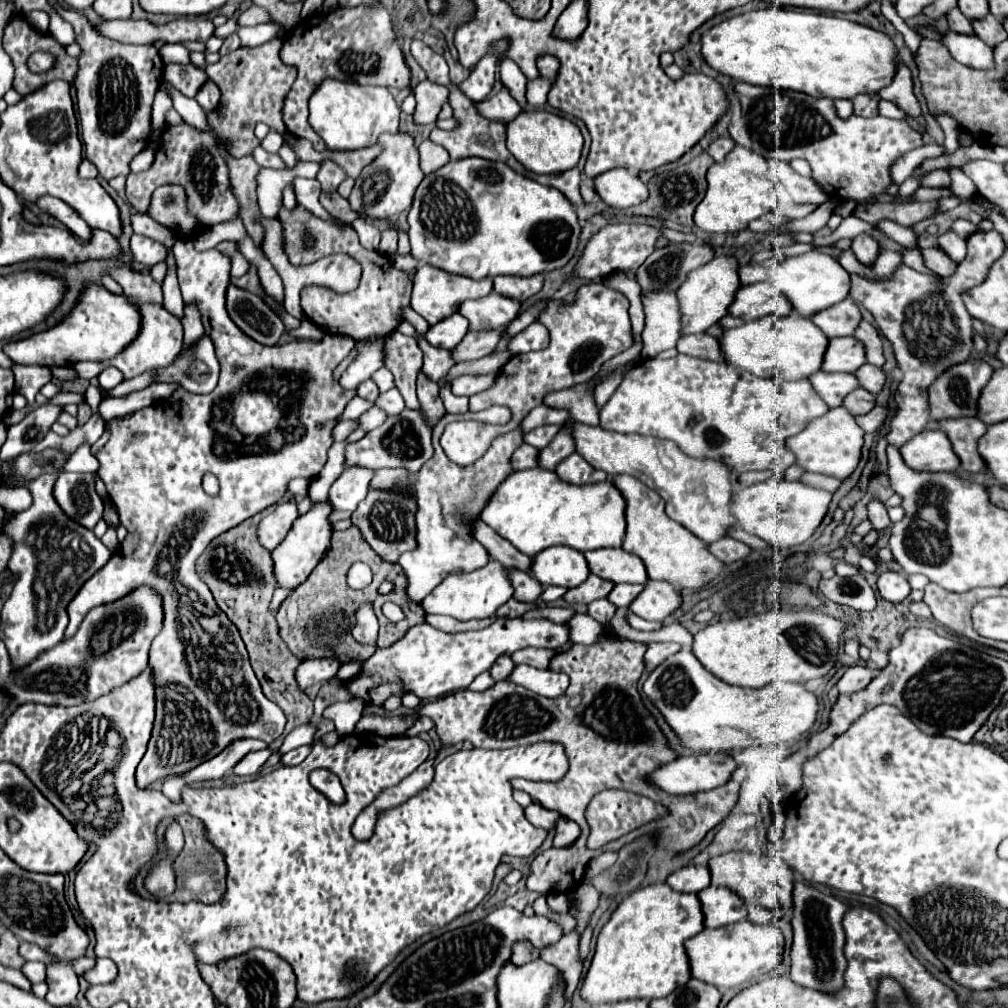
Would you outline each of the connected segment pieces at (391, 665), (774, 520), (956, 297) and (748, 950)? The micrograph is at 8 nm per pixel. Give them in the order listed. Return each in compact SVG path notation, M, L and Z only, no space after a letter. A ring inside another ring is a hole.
M497 618L489 628L477 632L457 632L447 634L429 624L413 626L399 642L389 648L377 650L369 660L365 660L363 670L347 680L347 690L351 696L365 700L367 704L383 706L383 702L397 694L415 692L423 698L439 698L449 692L467 688L475 676L489 670L495 660L503 654L513 654L521 648L561 648L569 642L569 626L555 624L547 618Z
M779 476L739 490L731 500L731 514L737 518L745 532L763 538L775 548L791 548L813 536L827 514L829 502L831 494L827 490L807 486L799 480L791 482Z
M997 230L973 232L967 238L967 256L957 266L957 272L949 278L933 278L929 274L915 272L913 268L901 264L885 280L867 280L859 274L851 274L851 292L853 300L865 306L877 322L881 334L893 344L895 358L903 370L903 380L897 388L897 406L899 412L891 420L891 430L887 434L887 444L901 448L907 440L917 436L929 422L927 410L927 390L931 382L947 366L955 362L967 362L973 352L973 318L967 314L967 308L961 306L961 294L987 278L991 264L1003 254L1005 244Z
M743 918L735 924L727 924L725 928L719 928L719 930L705 928L703 932L699 932L697 936L693 936L691 940L685 942L685 950L687 950L689 962L691 962L691 976L693 978L709 982L717 988L733 988L733 986L761 978L761 976L769 974L771 970L775 970L777 964L783 960L785 942L783 942L783 932L772 923L772 920L769 924L753 924L753 922L749 922L749 918Z

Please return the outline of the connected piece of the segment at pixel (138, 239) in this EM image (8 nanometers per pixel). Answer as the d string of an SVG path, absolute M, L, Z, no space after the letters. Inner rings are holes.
M133 234L133 238L131 238L131 254L135 256L137 262L147 264L147 266L155 266L159 260L167 258L167 248L161 242L155 242L151 238Z

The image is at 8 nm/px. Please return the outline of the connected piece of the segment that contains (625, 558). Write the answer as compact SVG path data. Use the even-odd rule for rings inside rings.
M599 548L585 552L589 570L609 582L645 584L648 580L643 560L623 548Z

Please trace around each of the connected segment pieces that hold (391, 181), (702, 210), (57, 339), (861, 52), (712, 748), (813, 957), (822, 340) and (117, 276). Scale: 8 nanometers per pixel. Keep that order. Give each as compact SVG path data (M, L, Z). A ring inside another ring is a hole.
M407 132L381 134L379 146L381 154L361 170L349 196L351 208L357 214L365 214L369 220L385 220L391 216L399 216L403 210L411 206L413 194L419 182L423 180L423 172L419 166L419 152L411 134Z
M735 146L723 162L713 162L707 170L707 194L695 210L695 226L709 234L725 234L745 230L747 224L767 214L777 204L775 180L769 172L769 164L761 154L755 154L743 146Z
M87 284L79 296L77 306L53 328L33 334L25 340L9 342L3 352L17 364L37 366L71 366L81 360L101 360L119 354L139 332L139 312L125 298L111 294L99 284Z
M771 6L765 10L751 10L733 18L723 20L721 24L709 28L701 36L701 56L713 70L737 80L755 86L773 86L779 90L795 90L811 94L817 98L855 98L863 92L879 92L889 86L895 76L895 56L897 50L891 38L873 28L861 26L851 20L823 16L815 12L795 12L795 8Z
M679 650L677 654L661 662L657 670L653 670L649 678L643 682L643 692L659 708L669 726L677 732L683 746L691 748L693 752L731 752L749 746L767 746L779 740L797 740L807 730L811 730L819 712L817 696L805 690L803 684L771 682L763 688L733 686L719 680L709 670L705 670L691 650Z
M795 882L795 890L793 890L793 918L791 918L791 926L793 926L793 946L791 946L791 980L805 986L805 988L813 988L813 990L821 990L821 992L835 992L841 990L843 986L843 972L847 968L847 960L844 955L845 932L842 926L842 920L847 912L847 906L832 895L821 894L819 890L815 890L813 886L805 884L805 882Z
M799 314L765 316L739 328L725 330L721 338L721 350L733 366L739 366L755 376L779 376L783 380L801 380L819 372L827 344L827 336L821 334L809 318Z
M109 268L109 276L123 288L125 296L135 302L157 302L163 304L161 284L151 278L151 274L139 274L129 268Z

